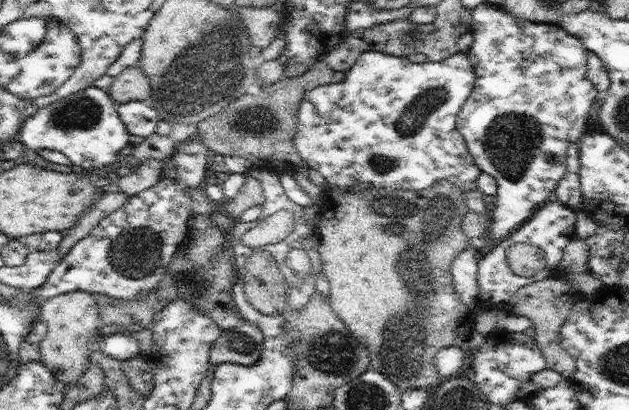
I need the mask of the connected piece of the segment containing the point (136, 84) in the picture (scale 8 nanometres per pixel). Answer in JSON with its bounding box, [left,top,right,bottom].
[107,66,151,104]

